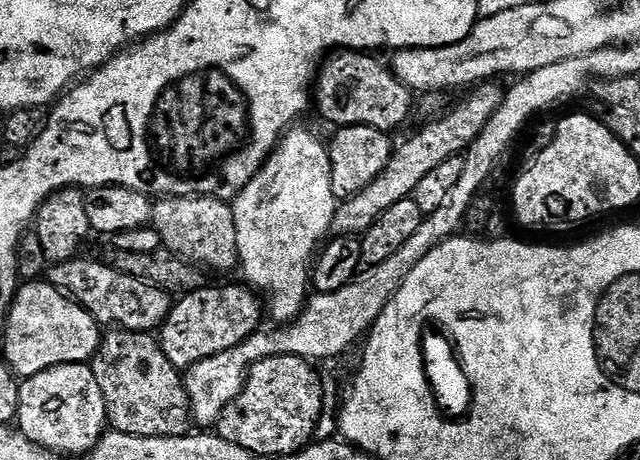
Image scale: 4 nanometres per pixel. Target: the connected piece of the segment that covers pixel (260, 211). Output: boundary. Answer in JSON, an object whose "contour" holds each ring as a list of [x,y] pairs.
{"contour":[[[302,125],[287,131],[252,181],[232,200],[232,206],[240,272],[247,279],[243,280],[264,296],[269,318],[271,315],[275,324],[290,323],[306,306],[312,287],[312,264],[334,226],[336,200],[332,193],[332,165],[327,144],[305,131]]]}

